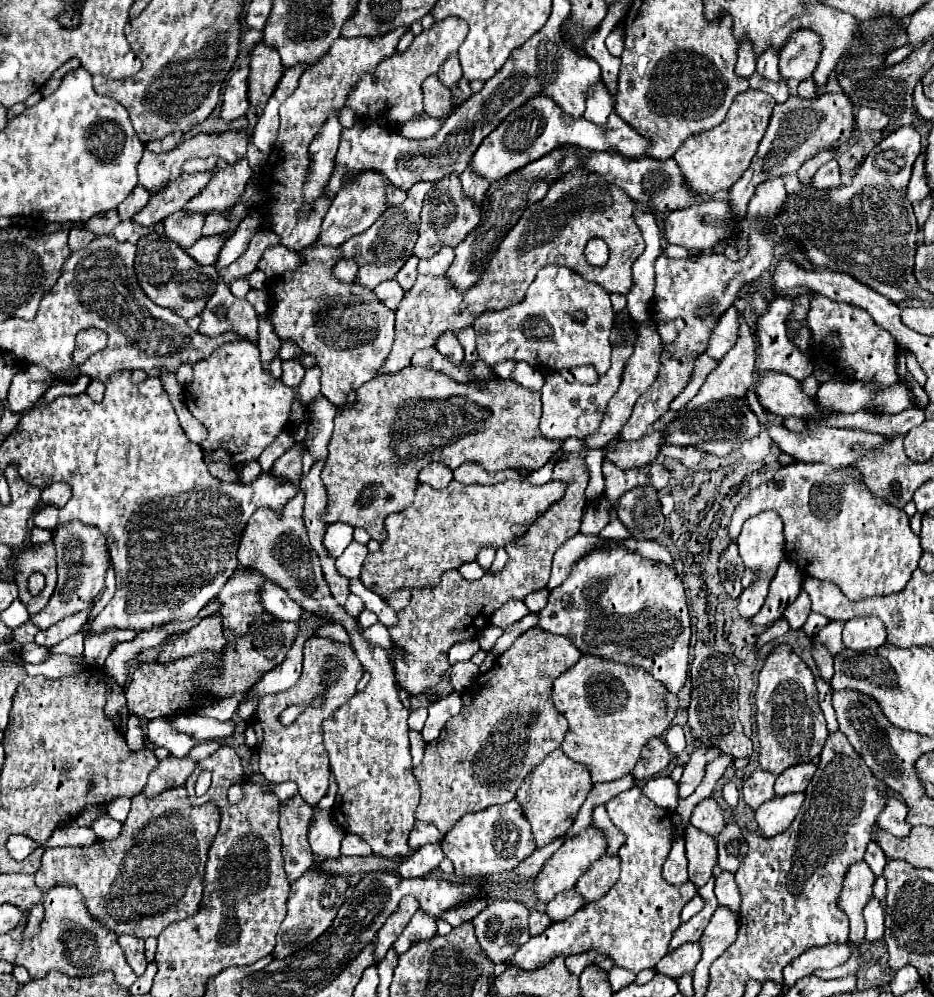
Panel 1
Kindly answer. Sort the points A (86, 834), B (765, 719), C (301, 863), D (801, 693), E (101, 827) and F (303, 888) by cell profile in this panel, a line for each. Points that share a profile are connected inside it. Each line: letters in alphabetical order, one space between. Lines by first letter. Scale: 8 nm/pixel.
A
B D
C
E
F

